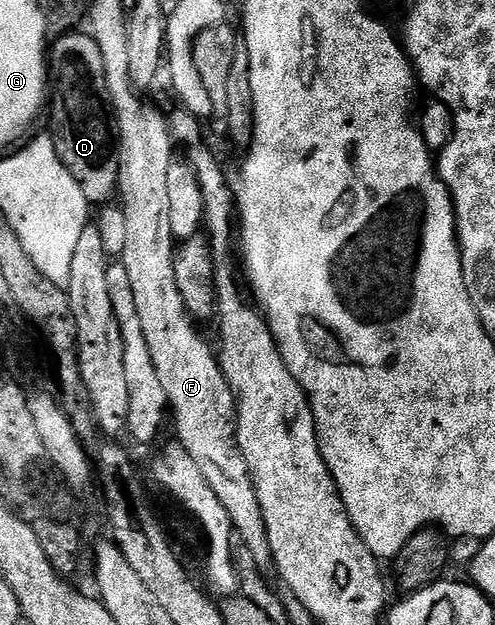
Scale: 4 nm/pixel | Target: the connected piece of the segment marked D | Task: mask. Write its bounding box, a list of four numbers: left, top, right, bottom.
[47,32,119,205]

